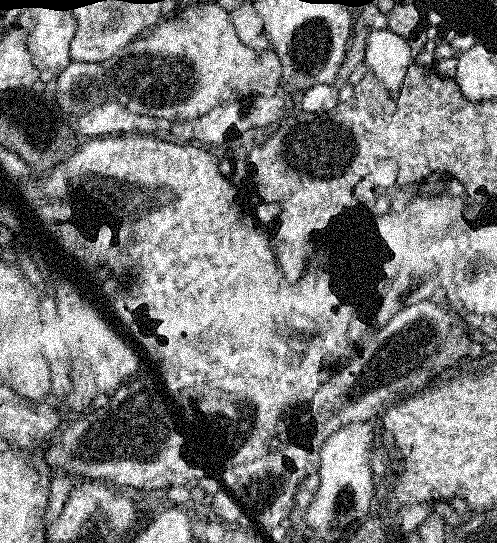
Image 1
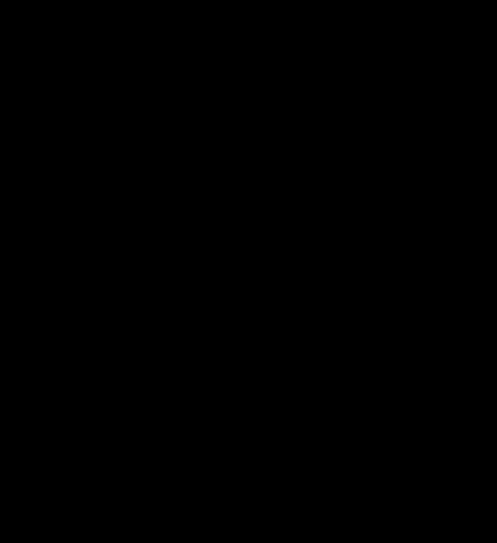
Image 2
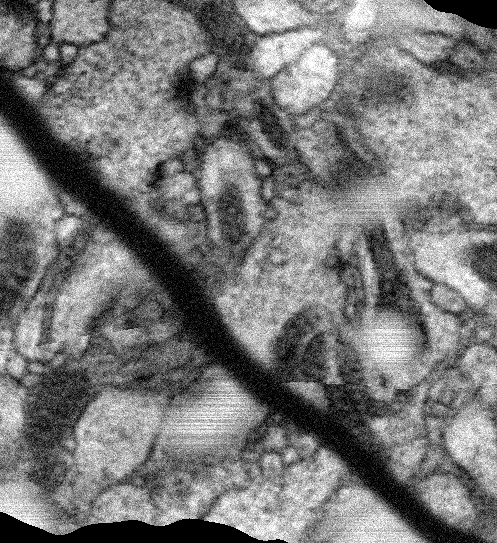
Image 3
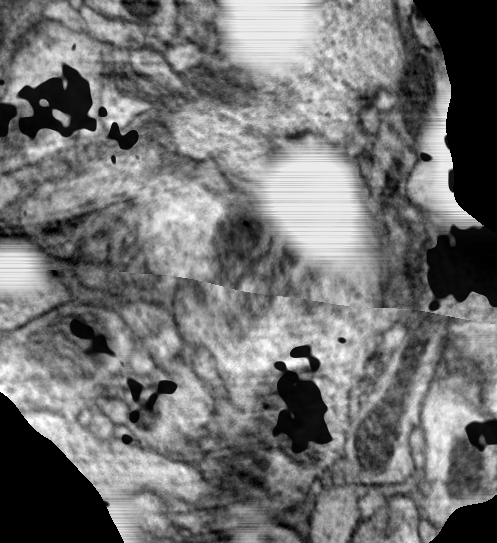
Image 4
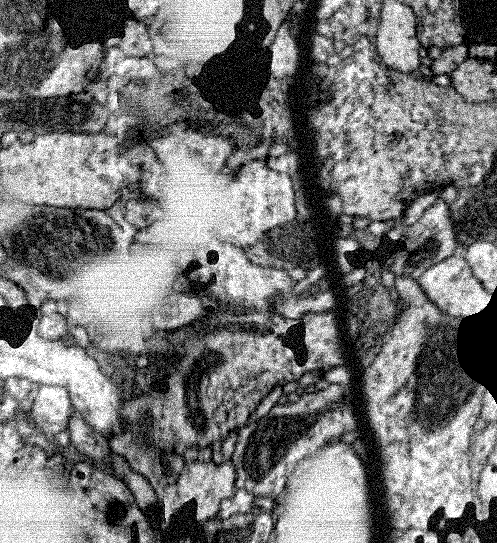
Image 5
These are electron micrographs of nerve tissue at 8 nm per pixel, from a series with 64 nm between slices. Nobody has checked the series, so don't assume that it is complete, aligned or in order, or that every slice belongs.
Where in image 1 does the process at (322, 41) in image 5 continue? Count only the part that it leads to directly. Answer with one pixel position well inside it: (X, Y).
(320, 99)

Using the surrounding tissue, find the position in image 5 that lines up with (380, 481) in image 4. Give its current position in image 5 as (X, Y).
(251, 488)

